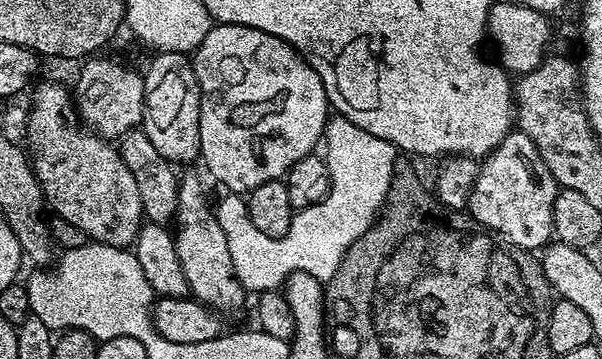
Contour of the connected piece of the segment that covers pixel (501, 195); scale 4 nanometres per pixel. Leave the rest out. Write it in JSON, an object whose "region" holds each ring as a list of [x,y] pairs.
{"region":[[[508,131],[499,146],[492,153],[482,158],[479,174],[471,192],[469,213],[482,228],[498,235],[502,240],[512,244],[516,249],[539,251],[552,240],[551,220],[553,219],[553,203],[559,194],[560,186],[555,184],[549,167],[545,167],[545,159],[537,151],[533,139],[518,131]]]}

